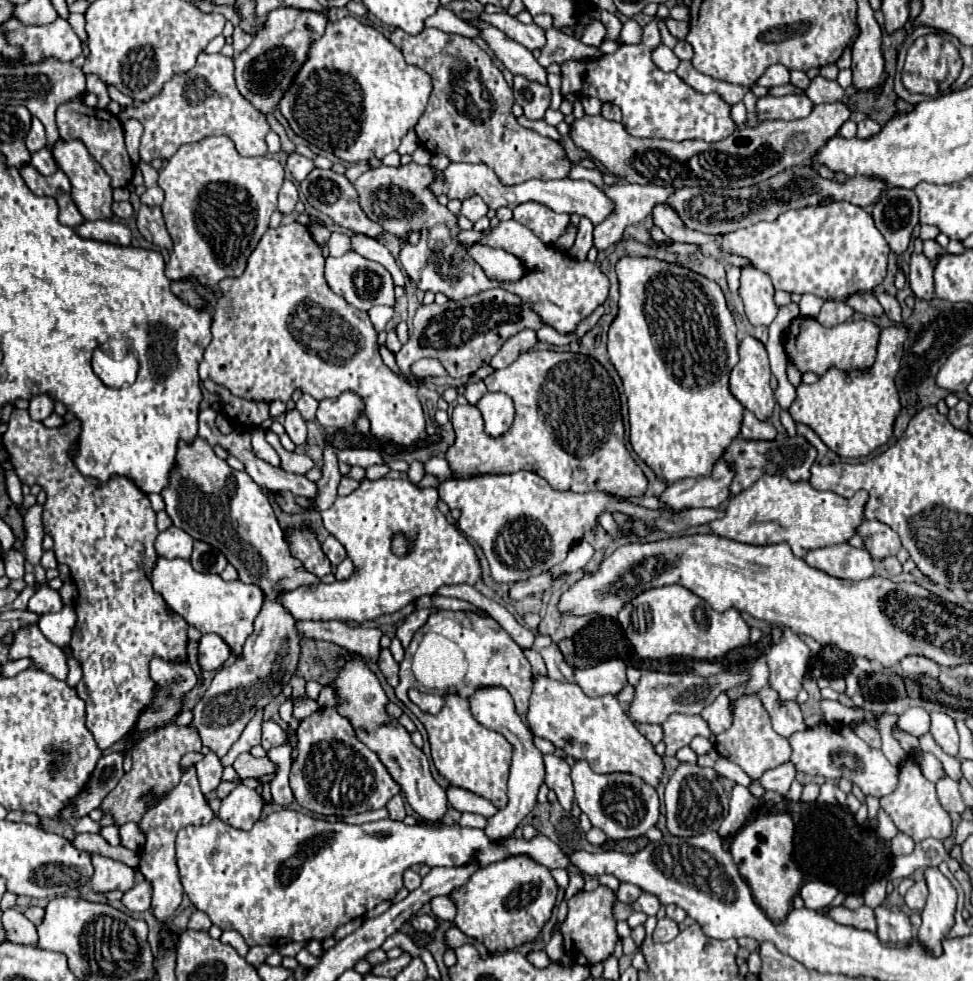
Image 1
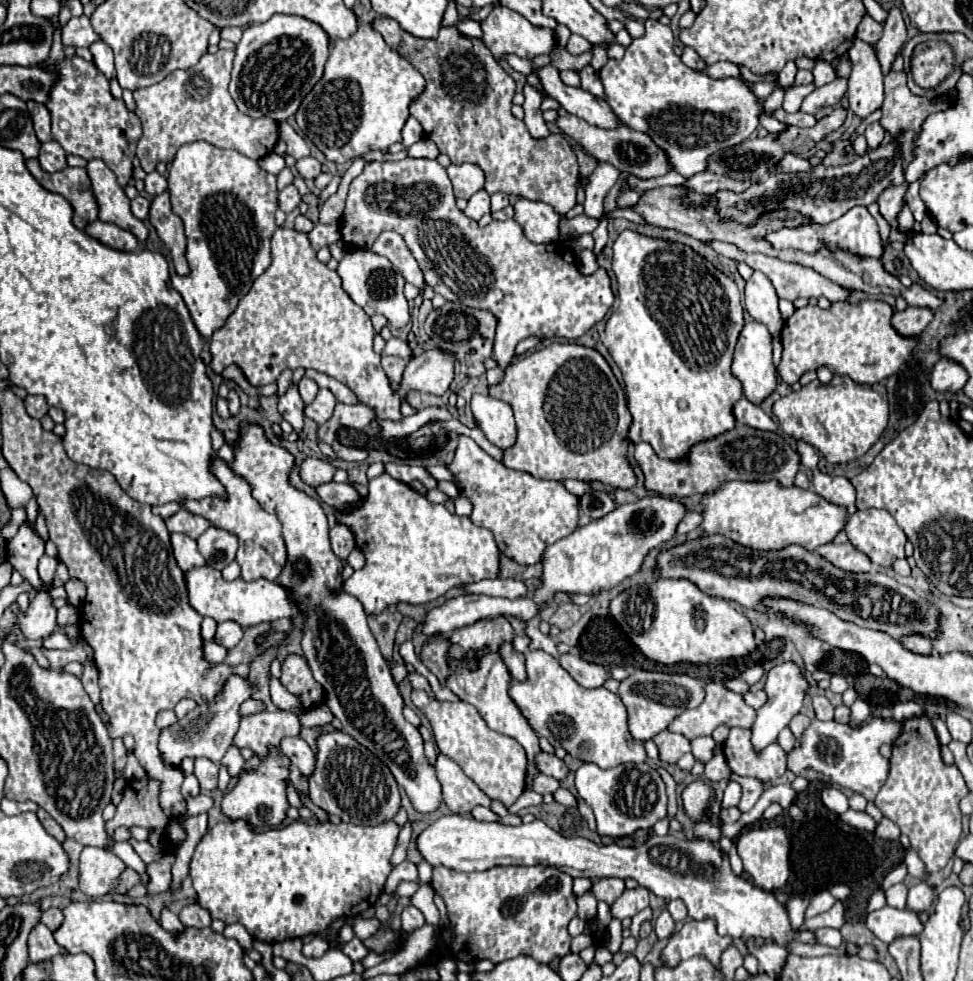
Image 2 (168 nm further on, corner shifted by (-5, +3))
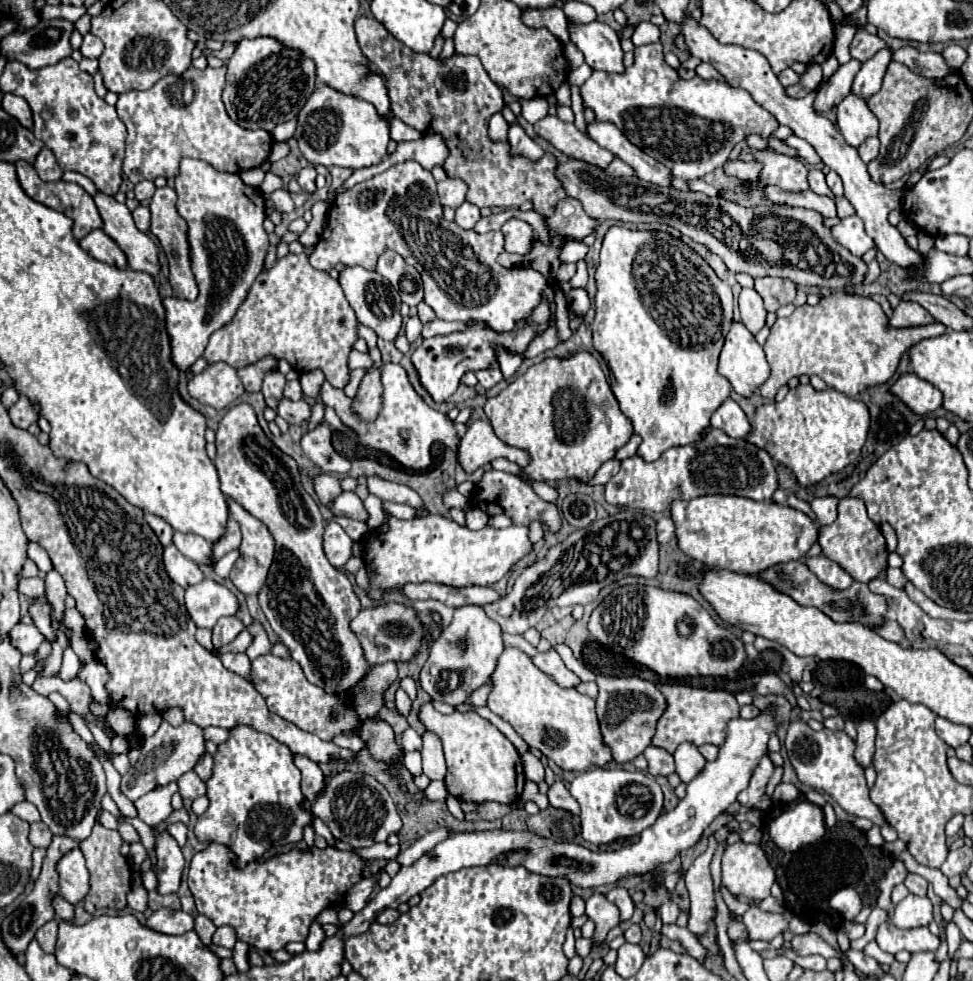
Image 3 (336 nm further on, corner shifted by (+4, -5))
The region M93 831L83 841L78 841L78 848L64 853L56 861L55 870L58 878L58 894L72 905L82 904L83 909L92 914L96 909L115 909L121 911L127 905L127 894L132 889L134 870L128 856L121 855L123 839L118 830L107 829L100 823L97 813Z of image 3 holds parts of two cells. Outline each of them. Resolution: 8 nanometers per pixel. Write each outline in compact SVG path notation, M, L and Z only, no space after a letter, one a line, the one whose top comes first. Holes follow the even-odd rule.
M97 813L93 831L83 841L78 841L78 849L83 853L84 861L90 875L90 889L82 901L83 909L92 914L96 909L115 909L121 911L127 905L127 894L132 889L134 870L128 856L121 855L123 839L118 830L107 829L100 823L100 813Z
M78 848L64 853L56 861L55 870L58 878L58 894L72 905L82 904L90 889L90 875L83 853Z

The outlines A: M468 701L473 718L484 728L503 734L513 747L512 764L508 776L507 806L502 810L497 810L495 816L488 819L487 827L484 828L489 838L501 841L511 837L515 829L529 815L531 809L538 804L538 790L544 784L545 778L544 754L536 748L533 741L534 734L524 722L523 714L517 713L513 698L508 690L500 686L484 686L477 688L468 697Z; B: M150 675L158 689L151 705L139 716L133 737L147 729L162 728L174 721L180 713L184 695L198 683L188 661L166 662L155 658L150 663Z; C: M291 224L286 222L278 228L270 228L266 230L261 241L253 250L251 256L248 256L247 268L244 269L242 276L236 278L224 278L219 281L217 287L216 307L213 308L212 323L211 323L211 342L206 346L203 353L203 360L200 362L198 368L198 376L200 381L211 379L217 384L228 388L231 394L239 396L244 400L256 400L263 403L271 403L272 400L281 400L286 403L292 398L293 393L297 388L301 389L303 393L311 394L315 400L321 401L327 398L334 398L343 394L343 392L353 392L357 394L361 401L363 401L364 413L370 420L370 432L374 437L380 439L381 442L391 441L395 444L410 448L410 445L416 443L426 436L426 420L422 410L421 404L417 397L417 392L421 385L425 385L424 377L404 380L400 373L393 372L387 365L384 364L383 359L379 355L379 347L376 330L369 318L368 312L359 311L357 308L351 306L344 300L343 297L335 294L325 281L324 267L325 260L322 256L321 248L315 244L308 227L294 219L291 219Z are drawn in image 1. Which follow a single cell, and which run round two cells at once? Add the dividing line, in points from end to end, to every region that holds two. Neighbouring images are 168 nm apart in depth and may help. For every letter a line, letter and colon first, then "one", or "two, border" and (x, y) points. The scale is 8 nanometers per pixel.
A: one
B: one
C: one

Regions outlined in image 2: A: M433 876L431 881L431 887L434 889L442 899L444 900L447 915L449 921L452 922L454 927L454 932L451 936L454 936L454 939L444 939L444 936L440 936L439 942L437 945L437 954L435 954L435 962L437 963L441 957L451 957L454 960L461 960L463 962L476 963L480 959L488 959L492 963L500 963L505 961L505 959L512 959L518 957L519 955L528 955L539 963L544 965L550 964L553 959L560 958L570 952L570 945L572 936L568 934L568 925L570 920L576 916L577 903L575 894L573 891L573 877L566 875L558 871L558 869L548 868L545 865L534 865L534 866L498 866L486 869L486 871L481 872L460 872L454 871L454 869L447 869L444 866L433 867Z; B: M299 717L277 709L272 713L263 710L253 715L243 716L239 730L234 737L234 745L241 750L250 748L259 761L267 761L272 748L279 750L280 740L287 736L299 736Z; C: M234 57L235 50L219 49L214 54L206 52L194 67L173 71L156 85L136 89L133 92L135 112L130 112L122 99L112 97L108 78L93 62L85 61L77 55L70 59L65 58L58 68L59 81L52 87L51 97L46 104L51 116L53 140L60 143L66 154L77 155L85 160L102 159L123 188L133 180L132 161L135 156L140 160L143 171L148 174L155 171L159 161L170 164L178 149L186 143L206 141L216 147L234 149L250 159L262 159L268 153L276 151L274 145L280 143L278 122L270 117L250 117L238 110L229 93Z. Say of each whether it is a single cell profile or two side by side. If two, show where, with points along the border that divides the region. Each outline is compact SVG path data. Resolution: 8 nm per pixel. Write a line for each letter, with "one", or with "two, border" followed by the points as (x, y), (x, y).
A: one
B: one
C: two, border (135, 112), (134, 114), (139, 119), (142, 128), (141, 136), (135, 148), (136, 155)

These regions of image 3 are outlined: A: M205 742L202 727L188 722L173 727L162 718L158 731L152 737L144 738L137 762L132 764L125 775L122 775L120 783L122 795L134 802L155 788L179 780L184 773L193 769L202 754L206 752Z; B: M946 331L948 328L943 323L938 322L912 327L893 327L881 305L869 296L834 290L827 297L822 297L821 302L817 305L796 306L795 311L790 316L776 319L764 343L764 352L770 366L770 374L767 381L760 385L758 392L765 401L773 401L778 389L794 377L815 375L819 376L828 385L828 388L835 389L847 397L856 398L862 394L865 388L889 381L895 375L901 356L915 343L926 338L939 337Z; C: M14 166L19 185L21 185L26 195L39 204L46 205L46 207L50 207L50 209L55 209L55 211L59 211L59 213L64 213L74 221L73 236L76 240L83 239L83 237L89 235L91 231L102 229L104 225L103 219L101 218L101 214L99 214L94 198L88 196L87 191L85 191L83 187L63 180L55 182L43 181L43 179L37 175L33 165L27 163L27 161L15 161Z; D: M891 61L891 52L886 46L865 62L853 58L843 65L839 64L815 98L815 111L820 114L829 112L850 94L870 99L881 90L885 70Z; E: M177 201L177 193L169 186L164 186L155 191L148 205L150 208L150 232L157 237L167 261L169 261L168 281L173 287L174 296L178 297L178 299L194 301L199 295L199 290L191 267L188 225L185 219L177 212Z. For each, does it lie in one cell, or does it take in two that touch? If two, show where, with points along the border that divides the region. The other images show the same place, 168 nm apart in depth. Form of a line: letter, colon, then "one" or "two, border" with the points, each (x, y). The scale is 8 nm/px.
A: one
B: one
C: one
D: two, border (862, 62), (852, 80), (851, 93)
E: one

